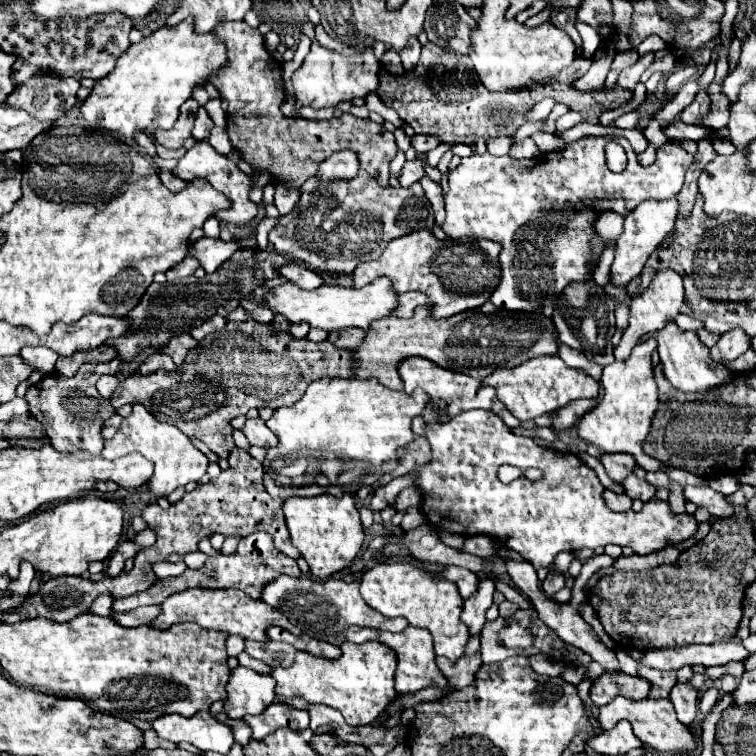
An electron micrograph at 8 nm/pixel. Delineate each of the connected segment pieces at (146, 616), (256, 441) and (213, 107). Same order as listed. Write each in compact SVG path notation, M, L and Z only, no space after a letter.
M142 606L136 608L134 612L112 614L112 616L122 626L142 626L142 624L150 624L156 618L156 614L160 614L160 606Z
M256 418L256 420L246 420L242 432L246 434L248 442L252 446L262 446L262 448L272 448L268 446L268 440L270 440L270 434L268 434L268 428L264 424L262 418Z
M210 100L206 106L206 112L210 114L210 118L214 120L214 124L216 126L226 126L226 112L222 110L222 106L220 106L220 100Z

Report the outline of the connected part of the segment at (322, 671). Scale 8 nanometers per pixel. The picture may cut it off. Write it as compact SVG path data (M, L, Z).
M344 642L342 656L336 660L320 660L318 656L308 656L296 652L296 660L290 668L276 668L272 676L276 678L276 694L294 698L300 696L306 702L324 704L342 712L350 726L368 726L386 714L386 708L396 700L394 672L396 672L396 652L382 642L352 644Z

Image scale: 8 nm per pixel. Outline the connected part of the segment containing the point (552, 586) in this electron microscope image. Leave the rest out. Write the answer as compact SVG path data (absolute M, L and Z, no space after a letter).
M550 572L550 574L546 576L546 580L542 582L542 590L546 592L546 596L552 598L558 590L564 588L564 584L566 584L564 574L560 574L560 572Z

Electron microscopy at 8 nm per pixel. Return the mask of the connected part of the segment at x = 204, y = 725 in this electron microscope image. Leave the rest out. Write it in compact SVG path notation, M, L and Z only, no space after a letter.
M198 712L192 718L184 718L180 714L160 716L152 722L152 728L164 740L190 742L202 752L228 754L234 744L230 726L216 720L210 712Z

